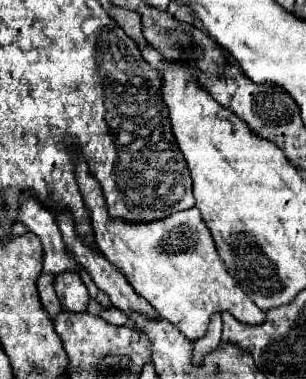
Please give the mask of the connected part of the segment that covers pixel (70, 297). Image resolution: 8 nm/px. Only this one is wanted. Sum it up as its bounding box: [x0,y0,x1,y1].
[55,272,91,314]

